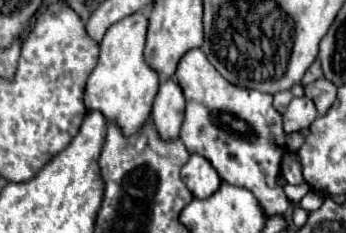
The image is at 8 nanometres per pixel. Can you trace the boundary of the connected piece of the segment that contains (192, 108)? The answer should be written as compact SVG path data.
M199 47L181 57L175 79L187 101L185 121L179 135L187 151L209 159L223 181L253 191L261 207L267 211L267 217L283 213L289 199L283 193L283 187L277 185L277 177L287 147L281 115L273 107L273 95L229 83Z

